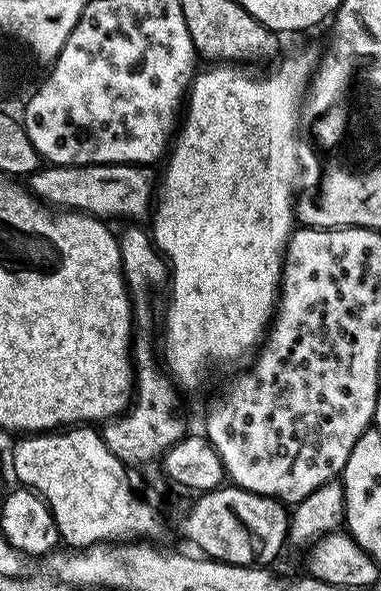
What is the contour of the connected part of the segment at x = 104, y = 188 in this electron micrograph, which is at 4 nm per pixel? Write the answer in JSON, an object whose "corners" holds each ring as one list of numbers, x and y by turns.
{"corners":[[114,162,111,166,54,166,42,165,27,178,27,189,34,198,45,203,50,208,60,208,65,212,80,212,92,214,94,218,110,220,109,218,129,218,125,220,141,220,150,213,155,202,155,178,148,174,141,164]]}

